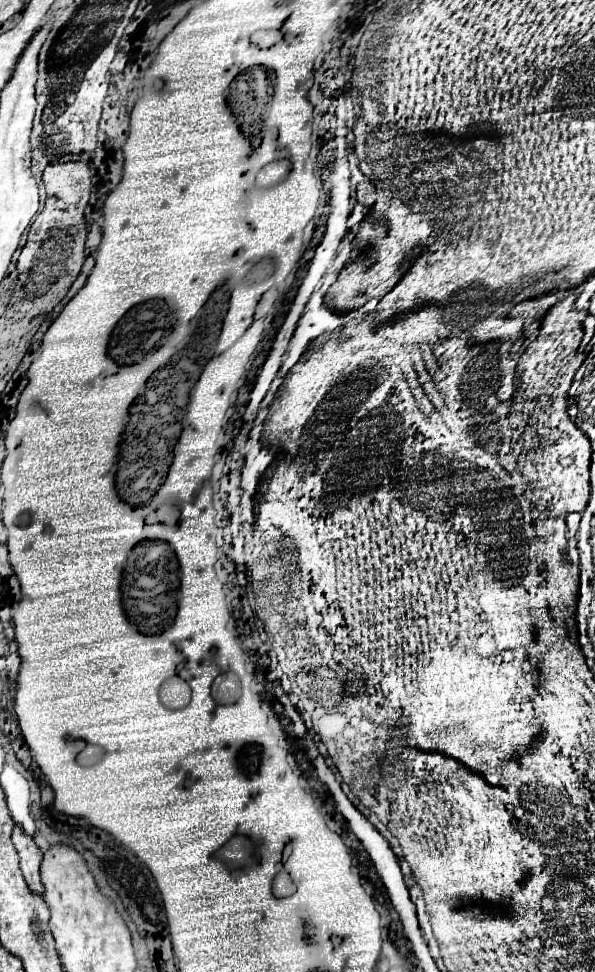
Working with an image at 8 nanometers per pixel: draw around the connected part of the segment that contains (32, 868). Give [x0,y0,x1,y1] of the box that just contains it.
[12,824,42,894]

